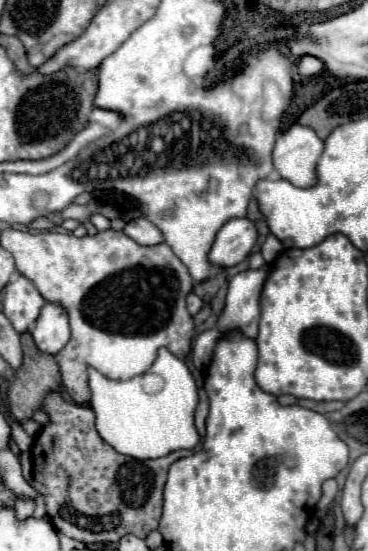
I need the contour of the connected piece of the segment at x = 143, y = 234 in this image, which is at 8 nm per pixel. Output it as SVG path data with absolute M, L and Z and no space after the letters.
M146 217L128 221L122 231L124 231L130 239L134 239L138 245L158 245L158 243L164 241L162 231L158 231L158 227L156 227L152 221L148 221Z

